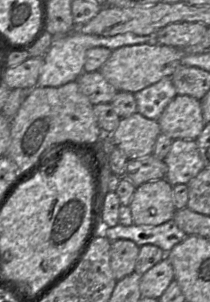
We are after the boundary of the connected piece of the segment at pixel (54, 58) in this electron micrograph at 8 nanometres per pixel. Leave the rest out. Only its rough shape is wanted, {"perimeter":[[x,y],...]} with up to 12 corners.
{"perimeter":[[133,33],[54,37],[37,87],[60,87],[84,72],[93,47],[157,45]]}

